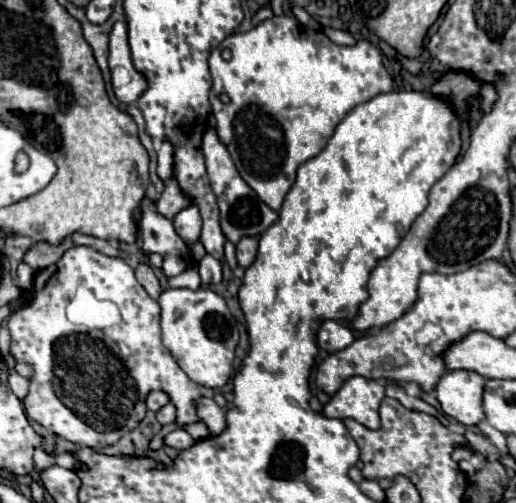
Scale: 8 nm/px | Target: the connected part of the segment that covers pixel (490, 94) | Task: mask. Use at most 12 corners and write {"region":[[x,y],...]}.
{"region":[[491,84],[481,86],[481,108],[485,112],[495,104],[497,90]]}

